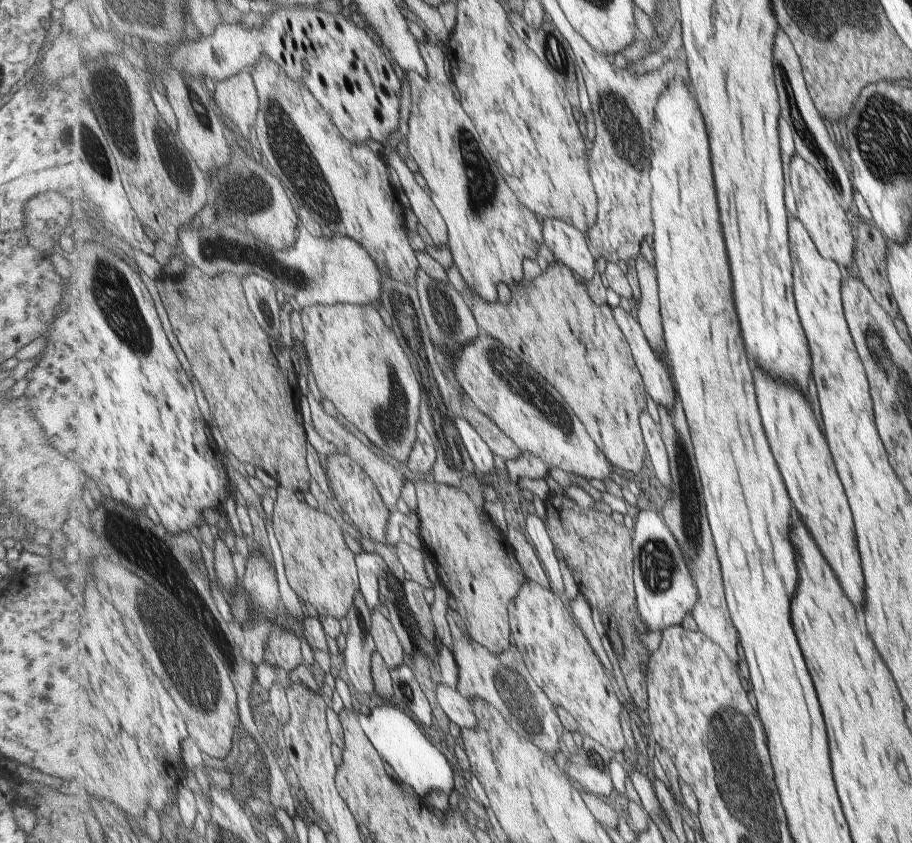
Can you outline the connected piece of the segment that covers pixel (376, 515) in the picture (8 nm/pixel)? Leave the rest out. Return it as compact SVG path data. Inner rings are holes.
M343 452L327 457L324 469L332 494L343 512L351 519L353 527L367 540L387 544L387 528L389 528L392 511L385 506L381 492L371 480L371 476L354 459Z

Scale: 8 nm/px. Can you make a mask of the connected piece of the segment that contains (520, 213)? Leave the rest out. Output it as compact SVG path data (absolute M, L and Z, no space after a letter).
M427 40L420 43L421 55L424 57L428 76L410 72L407 74L412 103L410 116L404 134L408 153L415 160L419 172L425 179L435 208L441 212L449 232L449 251L453 264L458 269L470 295L483 298L487 302L497 302L497 286L523 282L523 262L527 258L537 260L539 248L544 243L541 219L524 206L516 198L515 192L509 187L497 162L489 155L471 118L465 112L461 102L455 96L451 78L445 68L445 54L439 46Z

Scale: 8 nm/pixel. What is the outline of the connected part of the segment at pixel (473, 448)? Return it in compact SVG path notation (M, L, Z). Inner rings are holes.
M458 413L455 426L457 426L470 458L475 464L476 474L491 474L491 472L495 471L495 456L493 456L487 442L473 428L471 422L464 415Z

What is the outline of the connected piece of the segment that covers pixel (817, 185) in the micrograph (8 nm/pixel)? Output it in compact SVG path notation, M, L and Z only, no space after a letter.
M796 153L789 159L789 183L799 223L805 228L815 249L823 258L833 260L837 266L851 271L853 267L853 234L851 224L841 210L841 206L835 202L831 188L825 184L825 180L817 172L802 160Z

